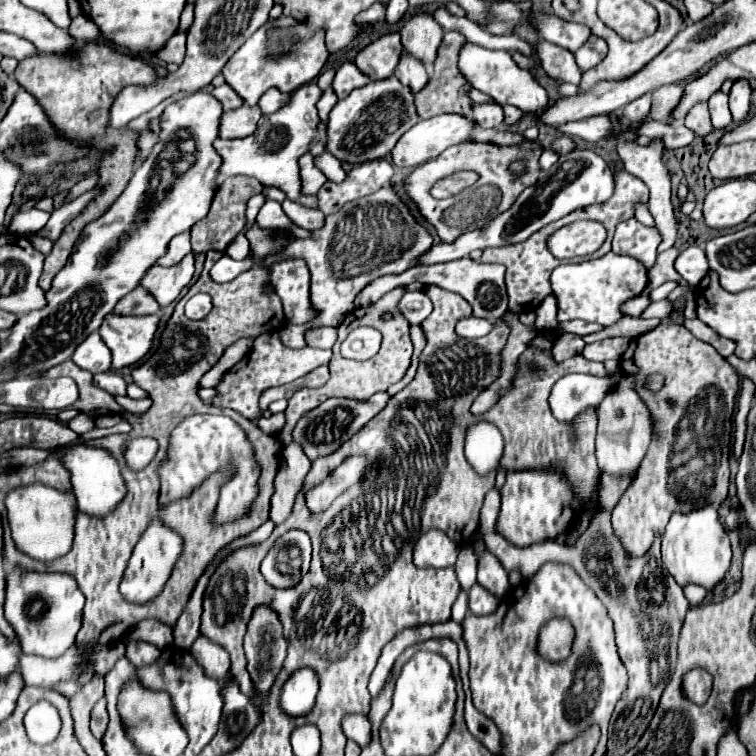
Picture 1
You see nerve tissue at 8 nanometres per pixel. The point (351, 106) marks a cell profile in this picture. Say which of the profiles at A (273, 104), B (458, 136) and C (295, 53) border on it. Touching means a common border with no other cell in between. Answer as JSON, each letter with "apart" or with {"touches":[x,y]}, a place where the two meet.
{"A":"apart","B":{"touches":[401,136]},"C":"apart"}

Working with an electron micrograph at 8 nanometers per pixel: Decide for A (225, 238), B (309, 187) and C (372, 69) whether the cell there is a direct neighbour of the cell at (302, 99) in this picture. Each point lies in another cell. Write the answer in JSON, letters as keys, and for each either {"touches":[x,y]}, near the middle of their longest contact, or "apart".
{"A":{"touches":[246,176]},"B":{"touches":[300,177]},"C":"apart"}

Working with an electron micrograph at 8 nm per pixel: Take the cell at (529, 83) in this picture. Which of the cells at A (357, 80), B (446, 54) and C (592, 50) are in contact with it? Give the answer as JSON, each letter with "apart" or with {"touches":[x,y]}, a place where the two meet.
{"A":"apart","B":{"touches":[459,68]},"C":"apart"}

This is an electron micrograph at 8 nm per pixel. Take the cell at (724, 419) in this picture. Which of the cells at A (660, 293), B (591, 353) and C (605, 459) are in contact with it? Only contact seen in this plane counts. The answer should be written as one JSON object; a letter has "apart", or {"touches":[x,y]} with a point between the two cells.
{"A":"apart","B":{"touches":[625,350]},"C":{"touches":[637,392]}}

